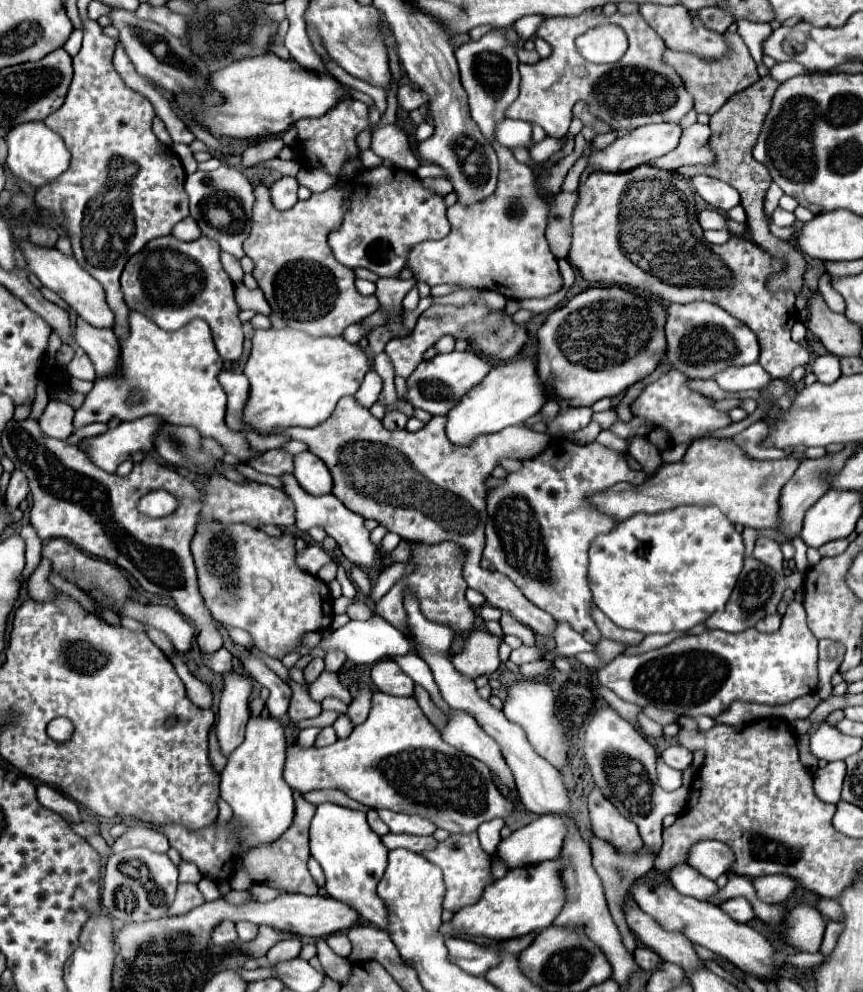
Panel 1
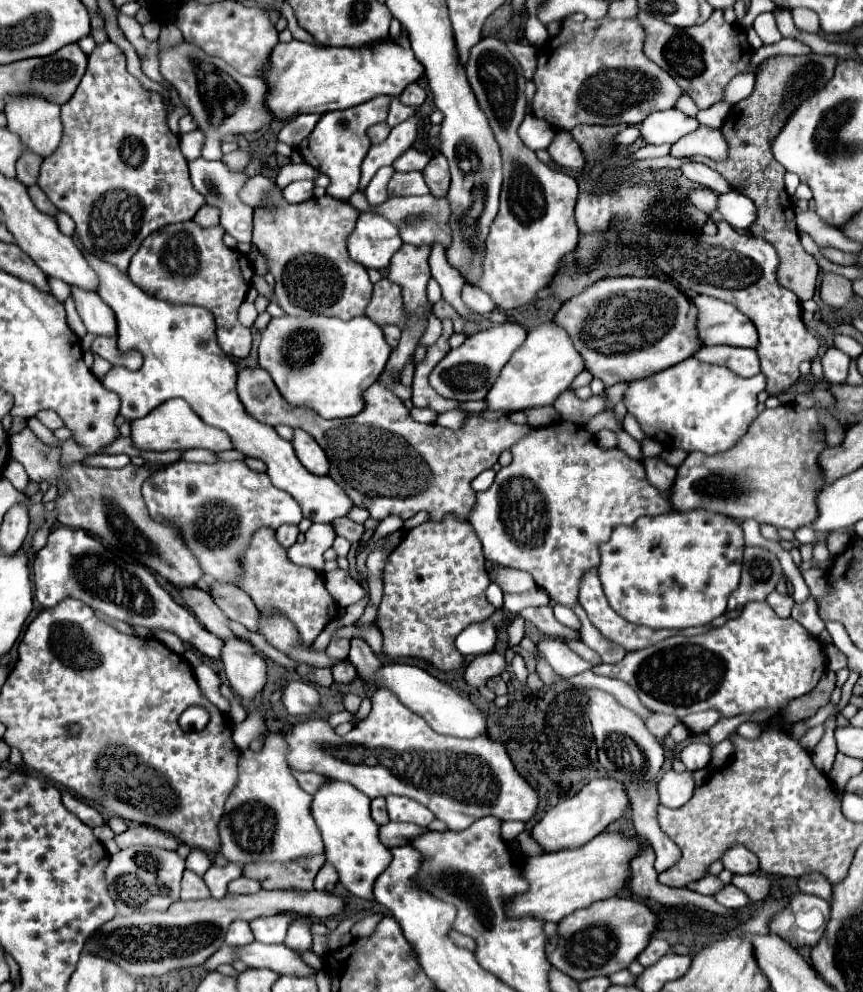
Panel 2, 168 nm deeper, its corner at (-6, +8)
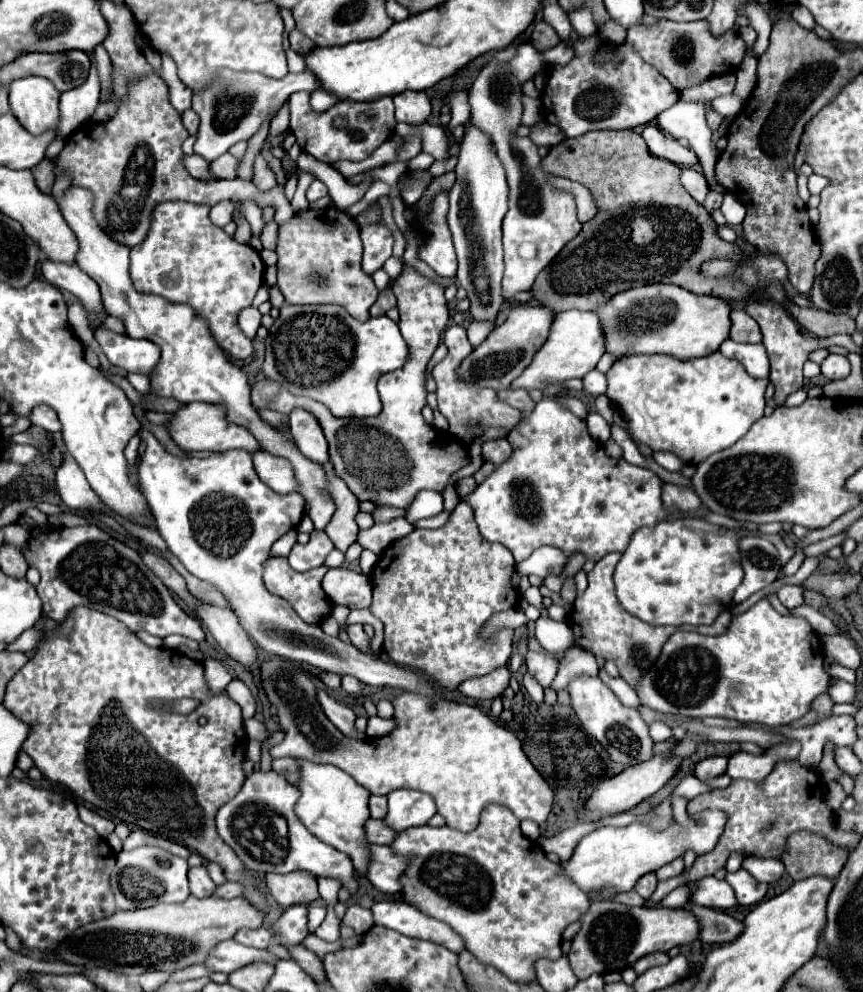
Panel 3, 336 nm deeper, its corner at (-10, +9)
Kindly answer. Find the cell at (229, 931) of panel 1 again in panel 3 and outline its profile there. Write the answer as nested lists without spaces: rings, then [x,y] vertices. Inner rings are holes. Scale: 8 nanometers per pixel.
[[[257,928],[257,930],[239,930],[235,934],[235,940],[239,944],[251,946],[251,948],[267,948],[271,942],[273,934],[267,928]]]

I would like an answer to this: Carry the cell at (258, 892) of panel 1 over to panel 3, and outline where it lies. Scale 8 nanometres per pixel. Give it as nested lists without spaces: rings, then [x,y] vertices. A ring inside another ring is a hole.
[[[225,882],[221,886],[215,888],[215,896],[217,898],[237,898],[237,896],[243,896],[243,886],[237,884],[237,882]]]

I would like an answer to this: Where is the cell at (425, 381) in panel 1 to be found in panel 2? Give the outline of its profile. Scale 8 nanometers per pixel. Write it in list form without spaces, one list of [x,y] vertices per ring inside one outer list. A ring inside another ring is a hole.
[[[503,323],[503,325],[495,325],[495,327],[483,329],[471,337],[467,337],[461,347],[451,349],[451,353],[447,353],[447,357],[443,357],[443,361],[439,361],[439,365],[435,365],[435,369],[431,371],[431,377],[429,377],[429,385],[435,387],[435,391],[441,397],[447,397],[453,401],[485,399],[487,391],[495,383],[503,365],[509,361],[513,351],[525,341],[525,335],[527,335],[527,331],[523,325]]]

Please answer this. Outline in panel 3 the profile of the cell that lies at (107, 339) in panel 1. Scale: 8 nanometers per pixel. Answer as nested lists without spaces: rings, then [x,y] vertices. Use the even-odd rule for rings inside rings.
[[[43,260],[41,272],[43,272],[43,278],[51,286],[75,294],[91,316],[97,316],[97,318],[103,316],[99,286],[75,262],[73,264],[53,264],[53,260]]]

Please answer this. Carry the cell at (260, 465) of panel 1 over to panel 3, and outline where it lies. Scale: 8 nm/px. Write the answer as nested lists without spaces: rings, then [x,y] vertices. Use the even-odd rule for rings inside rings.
[[[255,452],[253,454],[254,468],[259,474],[259,478],[275,492],[279,494],[287,494],[297,491],[297,481],[294,471],[281,456],[273,456],[269,452]]]

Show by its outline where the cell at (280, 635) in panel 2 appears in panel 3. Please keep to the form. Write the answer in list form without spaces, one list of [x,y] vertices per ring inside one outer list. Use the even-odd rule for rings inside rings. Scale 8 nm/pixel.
[[[143,432],[143,440],[147,442],[147,450],[141,454],[137,464],[137,476],[139,486],[149,502],[151,514],[155,516],[155,524],[163,540],[167,542],[169,550],[181,560],[181,564],[199,580],[205,580],[213,584],[229,602],[233,612],[237,614],[239,622],[243,624],[245,632],[251,636],[251,640],[265,652],[293,660],[293,662],[307,662],[311,666],[317,666],[325,672],[333,672],[339,676],[351,674],[359,678],[361,682],[369,686],[393,686],[401,688],[413,694],[425,694],[429,698],[441,698],[433,686],[417,676],[415,672],[409,672],[401,666],[387,664],[383,660],[375,660],[363,652],[359,652],[353,644],[341,642],[337,636],[329,636],[321,630],[319,624],[305,624],[297,612],[291,608],[291,604],[279,596],[273,596],[263,586],[263,564],[269,558],[271,544],[279,540],[283,534],[287,534],[291,528],[297,528],[303,514],[305,514],[305,500],[301,494],[277,494],[263,484],[253,468],[251,452],[247,450],[227,450],[217,452],[209,458],[179,458],[173,456],[163,448],[163,444],[151,436],[151,432]]]

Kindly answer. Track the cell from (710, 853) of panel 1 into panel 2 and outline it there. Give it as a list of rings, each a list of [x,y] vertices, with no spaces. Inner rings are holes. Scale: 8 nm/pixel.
[[[733,845],[731,849],[727,849],[727,853],[723,853],[723,857],[721,857],[721,863],[725,869],[729,869],[733,873],[755,873],[755,871],[759,871],[757,855],[751,853],[743,845]]]

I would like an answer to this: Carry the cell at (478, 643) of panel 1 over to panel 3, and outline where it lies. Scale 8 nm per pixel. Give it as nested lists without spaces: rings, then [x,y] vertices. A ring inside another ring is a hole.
[[[501,666],[487,676],[465,680],[459,686],[459,692],[465,698],[473,698],[473,700],[495,700],[495,698],[503,696],[505,688],[509,686],[509,678],[511,678],[509,668]]]

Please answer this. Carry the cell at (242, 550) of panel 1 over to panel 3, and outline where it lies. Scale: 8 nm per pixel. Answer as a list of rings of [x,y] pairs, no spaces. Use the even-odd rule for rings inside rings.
[[[269,558],[265,564],[263,580],[265,580],[267,590],[275,596],[285,598],[293,606],[293,610],[299,614],[299,618],[303,618],[307,624],[319,624],[331,612],[329,598],[325,596],[323,588],[321,588],[321,580],[323,580],[327,570],[329,570],[327,566],[319,566],[319,568],[313,568],[309,572],[297,572],[289,566],[287,558]]]

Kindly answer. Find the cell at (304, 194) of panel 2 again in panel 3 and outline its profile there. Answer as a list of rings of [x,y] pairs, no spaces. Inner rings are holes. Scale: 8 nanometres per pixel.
[[[315,180],[315,182],[309,186],[309,190],[307,190],[307,200],[313,202],[313,200],[323,198],[323,196],[327,196],[327,186],[325,186],[321,180]]]

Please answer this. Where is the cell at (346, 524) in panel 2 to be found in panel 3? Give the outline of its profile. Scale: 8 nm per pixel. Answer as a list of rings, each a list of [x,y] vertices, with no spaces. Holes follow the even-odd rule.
[[[395,518],[387,524],[373,524],[367,530],[359,532],[359,544],[371,552],[375,552],[377,556],[387,548],[387,544],[391,544],[397,538],[403,538],[407,534],[411,534],[415,530],[415,526],[411,522],[407,522],[405,518]]]

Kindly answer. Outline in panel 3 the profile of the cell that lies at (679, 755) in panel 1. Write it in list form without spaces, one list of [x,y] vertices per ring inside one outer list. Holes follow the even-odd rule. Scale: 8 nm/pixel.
[[[713,756],[713,758],[705,758],[695,766],[695,776],[699,780],[709,780],[715,776],[725,774],[727,770],[727,758],[725,756]]]

